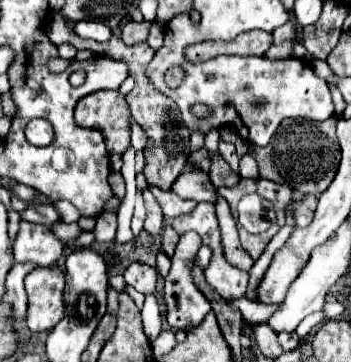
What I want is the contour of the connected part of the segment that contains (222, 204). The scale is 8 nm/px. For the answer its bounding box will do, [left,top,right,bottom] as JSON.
[214,191,254,271]

